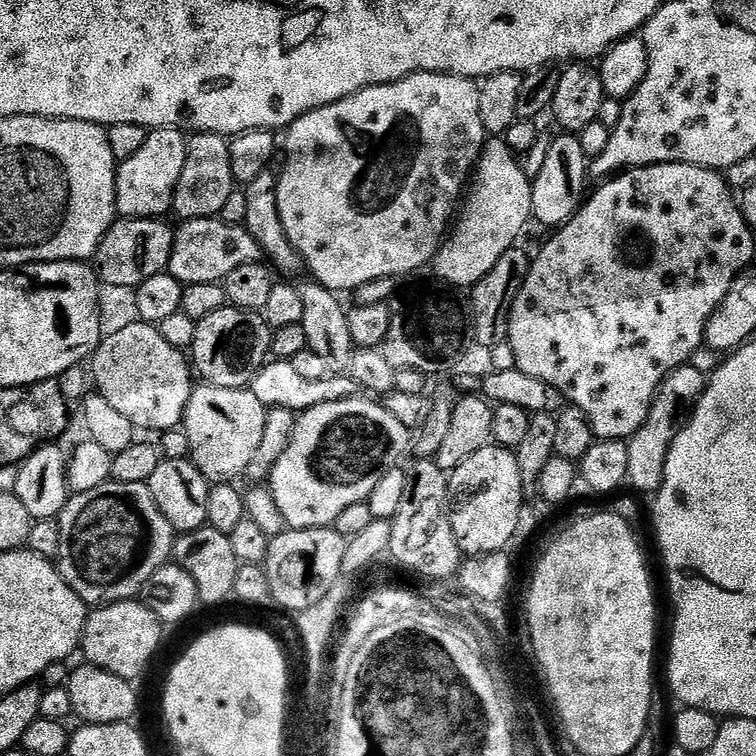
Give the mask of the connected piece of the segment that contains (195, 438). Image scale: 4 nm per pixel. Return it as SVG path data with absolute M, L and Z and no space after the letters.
M197 383L190 394L182 425L192 463L210 482L239 481L261 445L266 420L264 405L248 388L219 388Z

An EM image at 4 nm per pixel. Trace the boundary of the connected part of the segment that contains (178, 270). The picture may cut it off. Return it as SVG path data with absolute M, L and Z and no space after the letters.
M219 218L186 220L174 232L174 246L166 269L182 285L220 284L238 266L255 264L261 259L259 242L248 232L244 224L227 224Z

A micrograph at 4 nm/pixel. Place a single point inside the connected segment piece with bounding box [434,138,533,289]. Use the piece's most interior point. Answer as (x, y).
(500, 205)

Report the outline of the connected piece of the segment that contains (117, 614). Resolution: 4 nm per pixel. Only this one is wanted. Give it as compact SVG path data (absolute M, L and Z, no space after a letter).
M139 599L123 600L117 604L96 606L89 611L84 627L82 656L95 668L118 674L118 678L135 681L160 648L165 629L158 617Z

